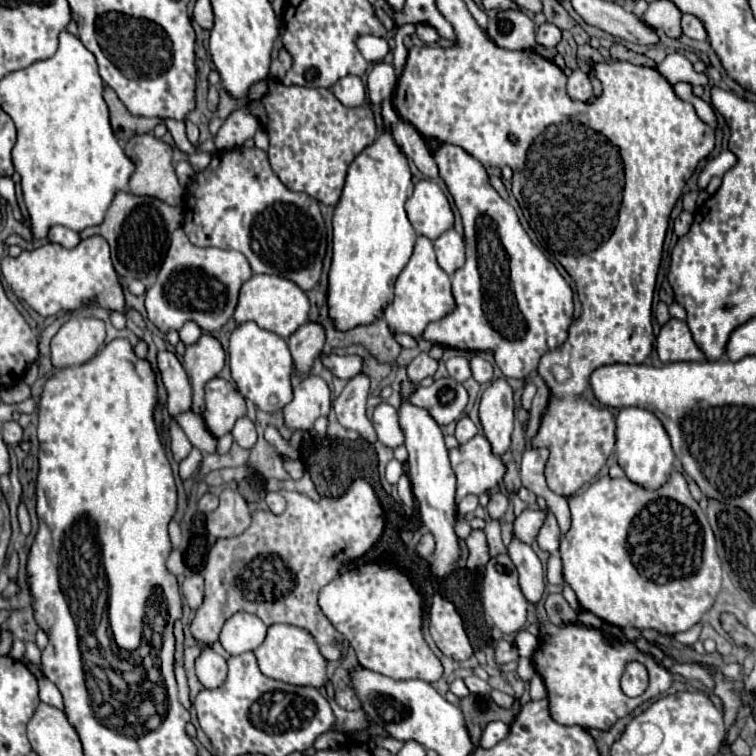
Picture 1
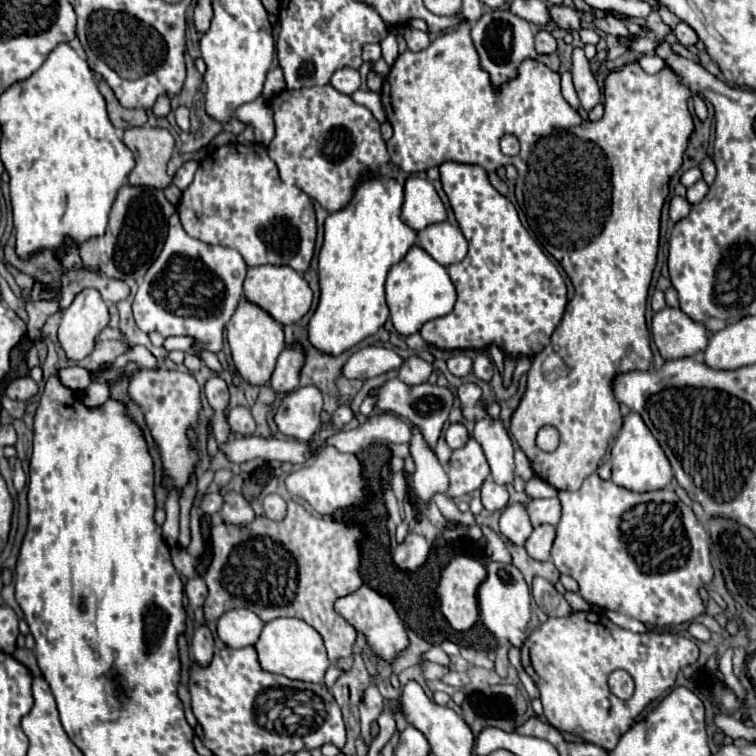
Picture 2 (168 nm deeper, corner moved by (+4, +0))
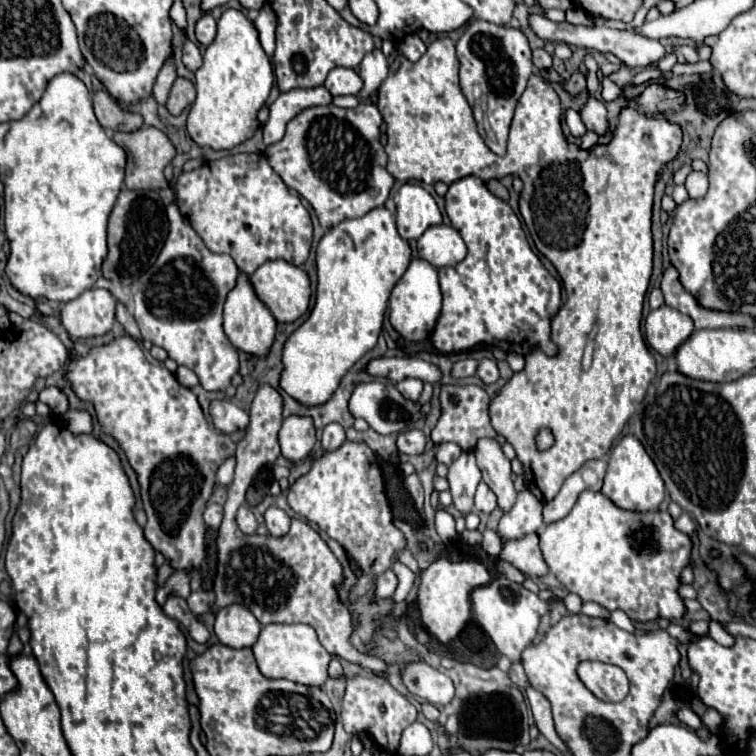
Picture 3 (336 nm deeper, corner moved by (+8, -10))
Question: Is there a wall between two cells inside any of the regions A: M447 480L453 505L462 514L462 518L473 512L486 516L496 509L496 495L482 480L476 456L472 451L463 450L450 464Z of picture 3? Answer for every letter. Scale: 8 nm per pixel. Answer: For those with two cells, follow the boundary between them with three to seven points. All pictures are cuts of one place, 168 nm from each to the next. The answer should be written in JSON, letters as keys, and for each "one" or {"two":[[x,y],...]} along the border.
{"A":{"two":[[481,479],[474,491],[475,511]]}}

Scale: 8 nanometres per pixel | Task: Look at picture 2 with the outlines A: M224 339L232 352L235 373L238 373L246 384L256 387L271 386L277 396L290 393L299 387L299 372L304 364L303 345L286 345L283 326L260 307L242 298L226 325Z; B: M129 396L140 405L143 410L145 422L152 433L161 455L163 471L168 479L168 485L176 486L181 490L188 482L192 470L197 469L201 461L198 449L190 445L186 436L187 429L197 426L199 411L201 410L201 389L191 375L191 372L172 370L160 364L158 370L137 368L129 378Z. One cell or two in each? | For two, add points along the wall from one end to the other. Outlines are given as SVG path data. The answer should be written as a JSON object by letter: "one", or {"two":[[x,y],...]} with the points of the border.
{"A":{"two":[[286,345],[277,356],[273,372],[269,378],[270,385]]},"B":"one"}

